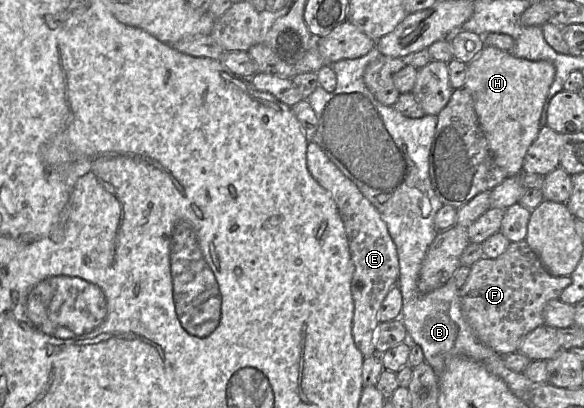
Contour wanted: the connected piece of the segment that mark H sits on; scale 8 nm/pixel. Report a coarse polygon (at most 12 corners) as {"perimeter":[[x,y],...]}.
{"perimeter":[[488,45],[467,63],[492,157],[522,172],[554,76]]}

